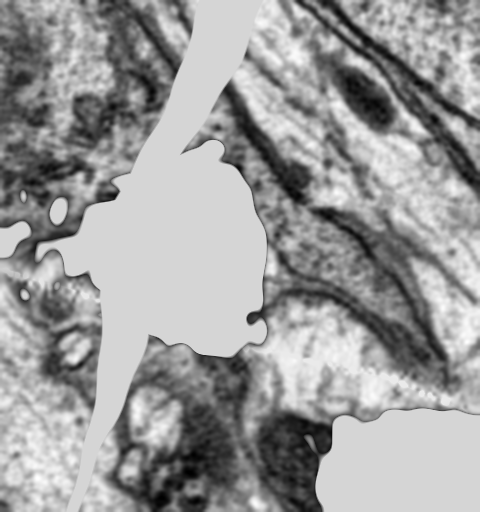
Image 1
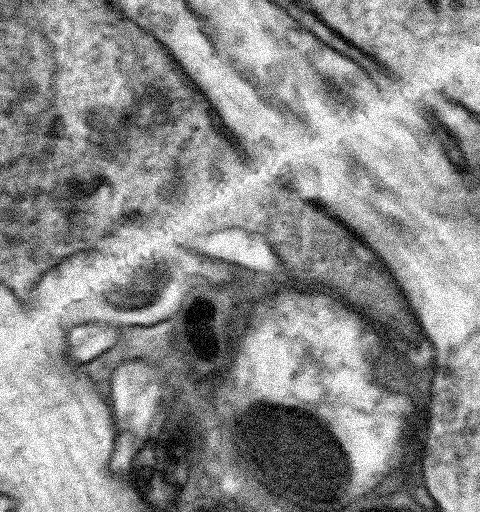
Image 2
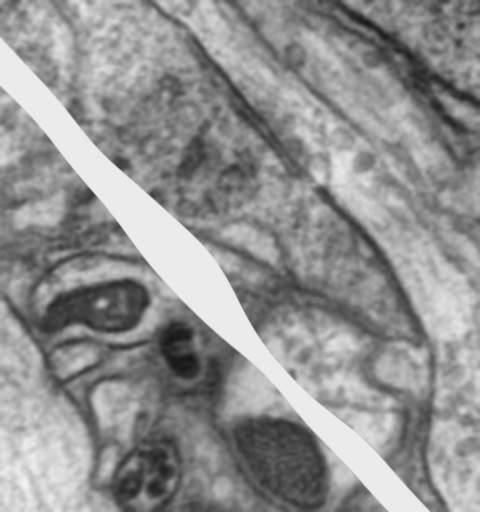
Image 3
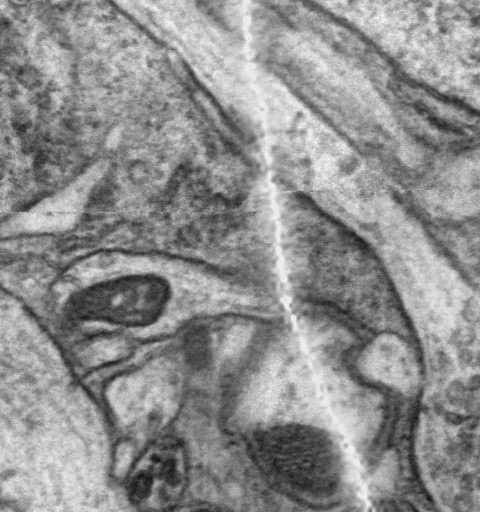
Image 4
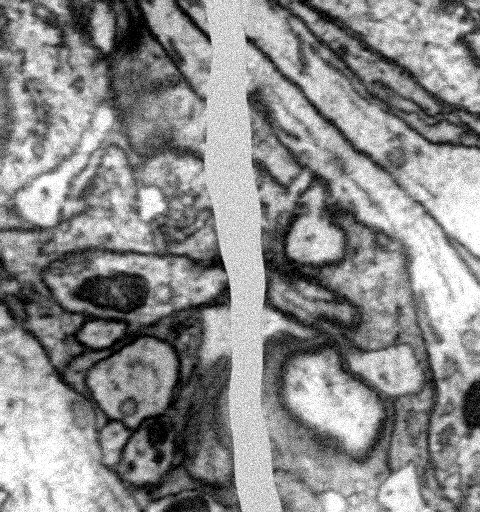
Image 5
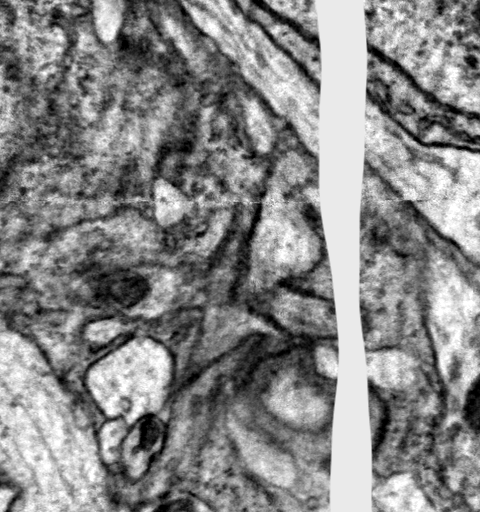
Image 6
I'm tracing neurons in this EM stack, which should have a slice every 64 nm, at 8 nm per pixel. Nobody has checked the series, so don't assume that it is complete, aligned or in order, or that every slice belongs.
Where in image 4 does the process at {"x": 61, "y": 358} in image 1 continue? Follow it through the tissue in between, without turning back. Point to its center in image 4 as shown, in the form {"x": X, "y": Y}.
{"x": 97, "y": 351}

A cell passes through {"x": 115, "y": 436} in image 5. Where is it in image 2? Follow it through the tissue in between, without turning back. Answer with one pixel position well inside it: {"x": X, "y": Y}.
{"x": 123, "y": 460}

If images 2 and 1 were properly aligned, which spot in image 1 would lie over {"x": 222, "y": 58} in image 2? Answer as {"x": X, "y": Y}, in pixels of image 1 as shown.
{"x": 252, "y": 60}

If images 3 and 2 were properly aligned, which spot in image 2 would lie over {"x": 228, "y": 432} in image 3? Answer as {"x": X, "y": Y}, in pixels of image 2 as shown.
{"x": 242, "y": 421}

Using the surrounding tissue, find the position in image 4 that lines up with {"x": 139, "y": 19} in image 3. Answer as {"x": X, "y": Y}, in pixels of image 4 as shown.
{"x": 129, "y": 43}

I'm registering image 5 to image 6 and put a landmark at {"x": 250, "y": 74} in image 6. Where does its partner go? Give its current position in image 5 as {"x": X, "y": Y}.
{"x": 290, "y": 71}

